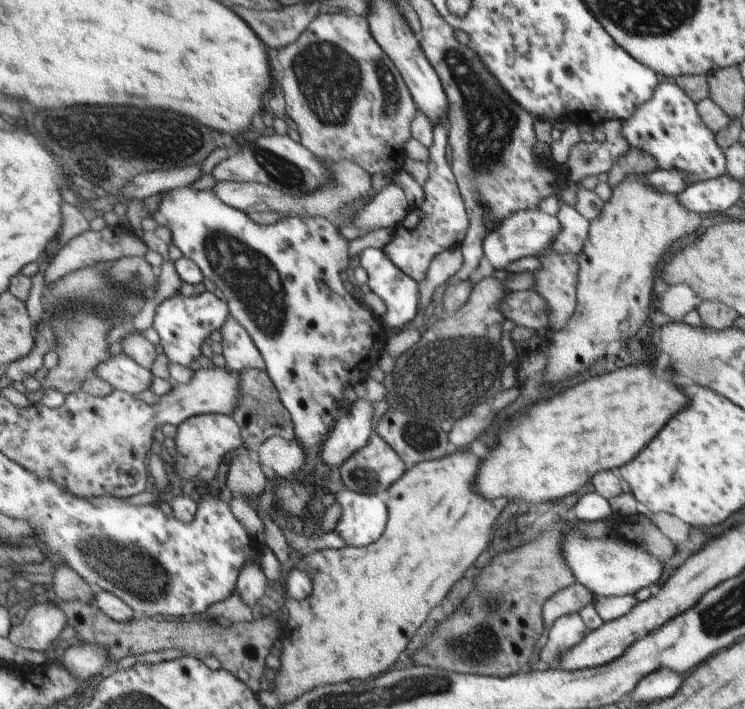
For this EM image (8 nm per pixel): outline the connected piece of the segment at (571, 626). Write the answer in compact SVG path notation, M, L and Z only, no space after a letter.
M570 613L556 620L548 634L546 646L540 652L540 658L548 668L558 668L556 664L560 656L581 641L583 626L578 613Z

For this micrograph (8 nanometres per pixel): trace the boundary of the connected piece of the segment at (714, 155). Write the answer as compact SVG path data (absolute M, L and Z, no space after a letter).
M664 80L657 88L652 100L647 101L634 111L634 114L623 122L623 135L630 147L642 149L657 160L658 169L678 169L689 176L689 186L698 181L715 179L725 174L728 158L718 146L715 134L701 119L697 104L686 96L686 93L673 80Z

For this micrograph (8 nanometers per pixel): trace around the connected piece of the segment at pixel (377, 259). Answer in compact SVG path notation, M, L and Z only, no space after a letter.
M365 248L360 254L359 272L361 277L367 280L372 292L376 292L387 306L384 317L387 320L386 328L400 328L403 324L412 320L420 303L420 286L409 274L402 272L385 255L382 249Z

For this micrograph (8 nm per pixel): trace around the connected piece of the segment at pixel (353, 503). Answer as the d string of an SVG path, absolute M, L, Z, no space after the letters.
M351 490L334 494L342 506L342 515L334 528L350 547L365 547L376 543L385 532L389 511L377 495L365 495Z

